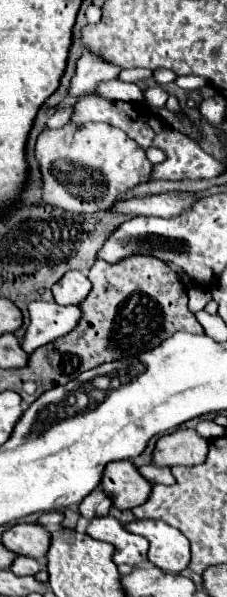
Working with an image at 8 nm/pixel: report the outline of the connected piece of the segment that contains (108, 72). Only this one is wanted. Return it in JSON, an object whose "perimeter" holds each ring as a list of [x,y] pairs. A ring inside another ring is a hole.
{"perimeter":[[[84,51],[84,55],[78,61],[76,75],[72,77],[70,97],[78,97],[84,93],[90,93],[98,83],[118,77],[120,67],[100,59],[98,55],[92,55],[90,51]]]}

